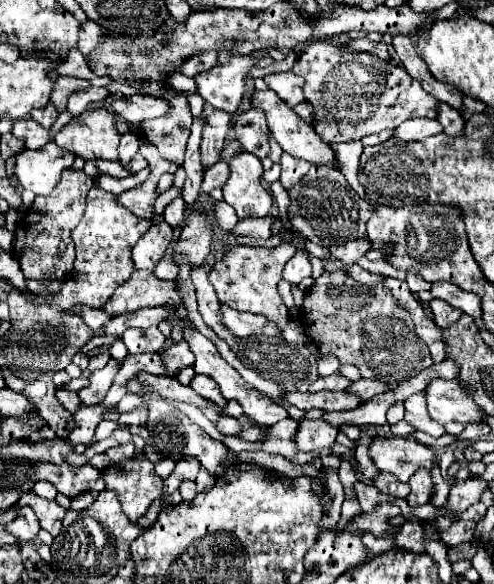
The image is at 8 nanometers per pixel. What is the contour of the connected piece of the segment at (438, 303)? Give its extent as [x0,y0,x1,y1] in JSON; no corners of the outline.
[429,298,463,328]

